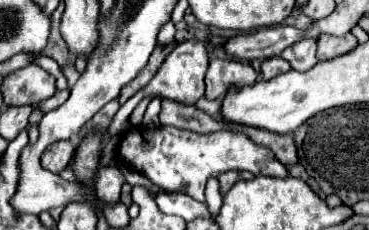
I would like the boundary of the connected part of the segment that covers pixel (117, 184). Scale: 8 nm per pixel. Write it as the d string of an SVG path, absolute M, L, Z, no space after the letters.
M104 166L98 172L100 176L96 178L94 186L96 186L96 196L106 202L106 204L116 204L116 200L120 198L120 188L124 184L124 176L120 174L118 168L110 168Z

